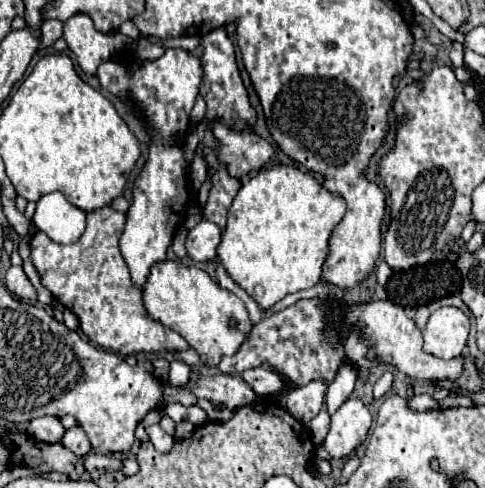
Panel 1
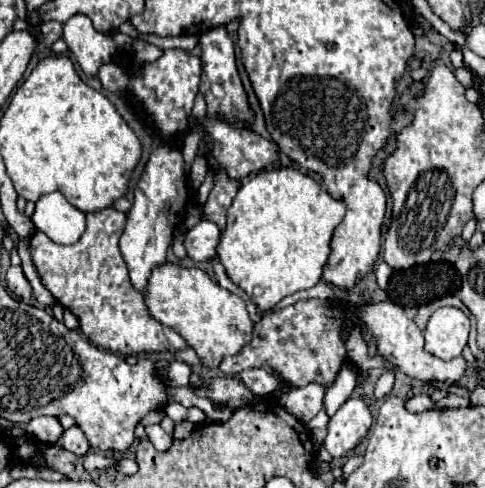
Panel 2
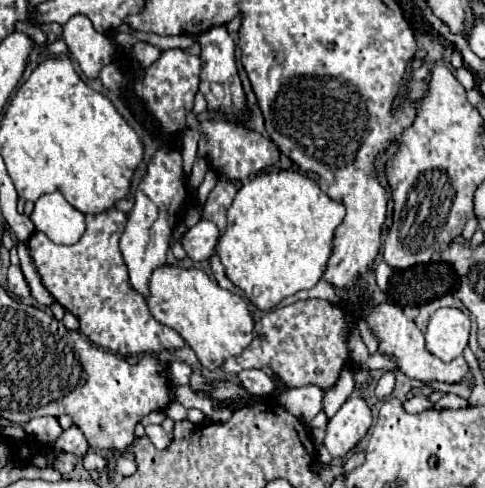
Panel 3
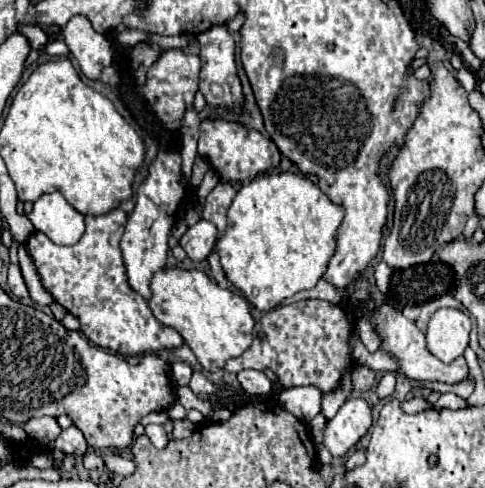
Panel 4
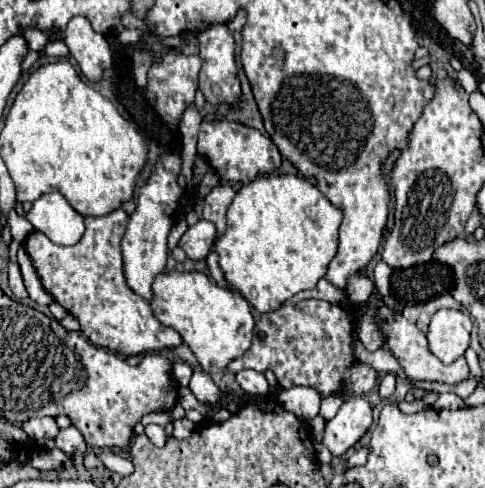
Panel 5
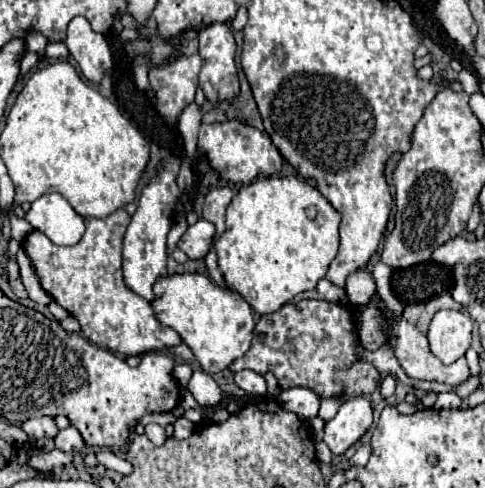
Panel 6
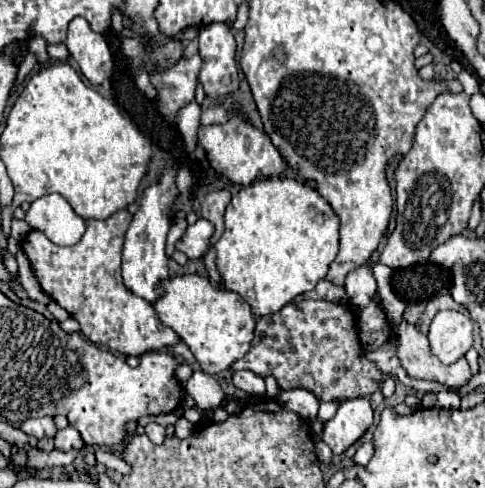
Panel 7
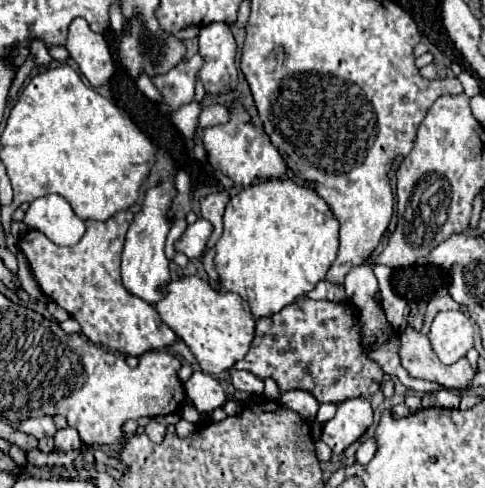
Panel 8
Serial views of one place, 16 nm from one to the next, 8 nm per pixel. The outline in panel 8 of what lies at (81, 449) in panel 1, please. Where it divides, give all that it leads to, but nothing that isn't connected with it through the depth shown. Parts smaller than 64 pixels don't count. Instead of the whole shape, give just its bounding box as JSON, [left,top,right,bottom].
[54,428,82,452]

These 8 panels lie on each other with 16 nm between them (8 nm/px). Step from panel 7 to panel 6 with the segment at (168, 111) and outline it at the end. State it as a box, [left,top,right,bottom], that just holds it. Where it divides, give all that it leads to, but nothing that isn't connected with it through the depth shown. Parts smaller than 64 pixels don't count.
[150,56,200,124]

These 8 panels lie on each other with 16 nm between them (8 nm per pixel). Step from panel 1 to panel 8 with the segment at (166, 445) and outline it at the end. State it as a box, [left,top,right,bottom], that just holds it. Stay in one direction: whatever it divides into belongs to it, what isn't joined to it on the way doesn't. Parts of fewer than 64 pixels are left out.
[146,420,166,442]

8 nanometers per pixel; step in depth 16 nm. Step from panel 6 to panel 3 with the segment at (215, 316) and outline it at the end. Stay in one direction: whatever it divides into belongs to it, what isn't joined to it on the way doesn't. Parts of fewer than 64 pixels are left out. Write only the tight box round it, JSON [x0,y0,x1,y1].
[146,266,254,370]

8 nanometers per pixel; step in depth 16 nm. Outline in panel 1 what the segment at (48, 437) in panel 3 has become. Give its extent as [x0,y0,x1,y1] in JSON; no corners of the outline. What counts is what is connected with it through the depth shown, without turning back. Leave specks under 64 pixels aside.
[26,416,64,442]

